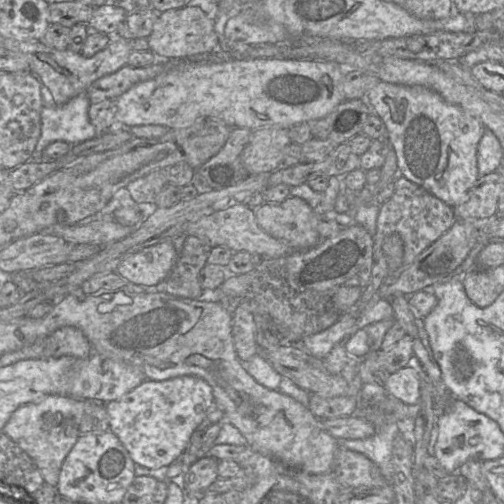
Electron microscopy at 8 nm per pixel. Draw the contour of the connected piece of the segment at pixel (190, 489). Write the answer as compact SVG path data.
M202 456L185 469L183 489L188 501L199 498L219 478L218 461L210 456Z

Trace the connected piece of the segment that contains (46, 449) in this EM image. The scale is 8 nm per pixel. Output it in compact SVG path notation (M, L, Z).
M49 395L38 402L18 407L2 432L15 442L38 467L45 484L56 487L64 459L80 436L79 424L85 412L85 400L62 395Z

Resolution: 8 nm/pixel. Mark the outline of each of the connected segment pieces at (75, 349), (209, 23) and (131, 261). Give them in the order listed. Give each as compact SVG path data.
M63 326L45 338L43 358L74 356L86 358L93 353L84 333L74 326Z
M187 5L158 13L151 34L147 37L149 50L157 58L184 59L210 53L219 47L217 24L200 7Z
M165 239L126 256L116 272L134 284L154 286L167 279L177 259L173 239Z

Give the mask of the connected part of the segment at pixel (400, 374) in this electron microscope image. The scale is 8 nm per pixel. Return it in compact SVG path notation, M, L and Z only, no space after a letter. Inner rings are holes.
M406 366L390 375L385 390L407 405L418 405L420 400L420 378L413 366Z

